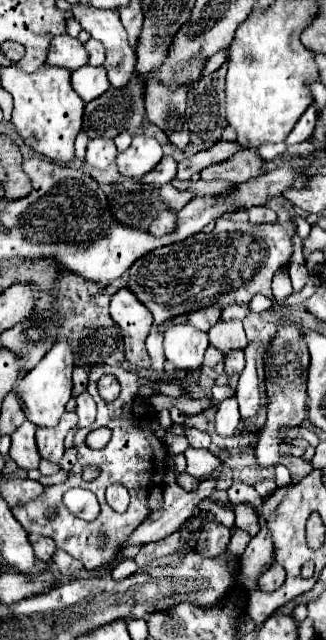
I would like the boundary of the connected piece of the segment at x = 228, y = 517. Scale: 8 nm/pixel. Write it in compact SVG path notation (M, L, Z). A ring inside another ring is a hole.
M212 507L212 515L218 523L224 523L226 527L234 527L234 513L228 507Z

